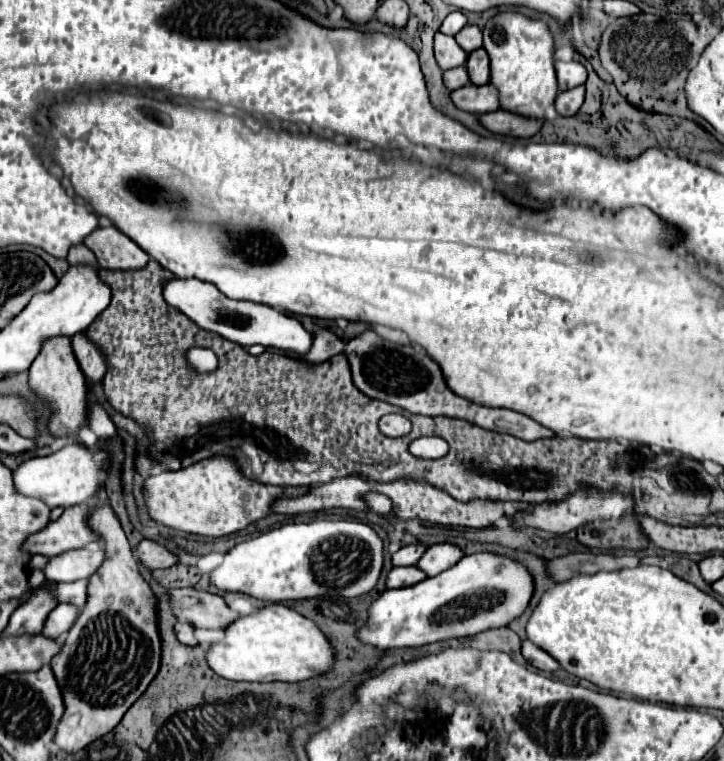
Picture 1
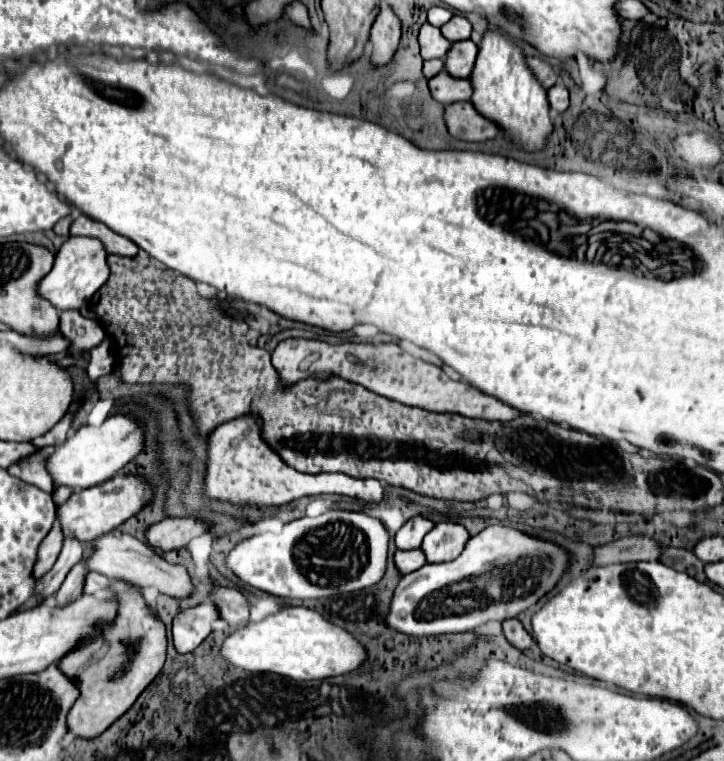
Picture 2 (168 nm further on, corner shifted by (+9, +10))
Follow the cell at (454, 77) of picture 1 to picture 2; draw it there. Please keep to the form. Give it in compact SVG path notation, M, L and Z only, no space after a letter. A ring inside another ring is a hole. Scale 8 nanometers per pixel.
M430 59L430 61L424 61L424 75L428 79L432 79L436 73L440 73L444 69L444 61L442 59Z

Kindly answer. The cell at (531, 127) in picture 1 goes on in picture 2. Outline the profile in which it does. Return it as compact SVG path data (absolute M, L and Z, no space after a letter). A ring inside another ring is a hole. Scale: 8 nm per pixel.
M470 101L446 105L444 119L450 135L462 141L486 141L502 133L502 129L492 119L480 115Z

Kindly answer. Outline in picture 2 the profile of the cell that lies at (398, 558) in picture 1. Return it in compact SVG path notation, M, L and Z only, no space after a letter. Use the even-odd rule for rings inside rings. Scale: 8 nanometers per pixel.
M412 517L408 519L402 529L396 533L396 547L398 549L420 549L424 535L434 527L432 521L424 519L424 517Z

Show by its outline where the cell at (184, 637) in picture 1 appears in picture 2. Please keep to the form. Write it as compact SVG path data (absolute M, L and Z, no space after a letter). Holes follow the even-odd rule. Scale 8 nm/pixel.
M206 601L196 607L184 609L174 617L174 647L178 653L194 651L212 631L212 621L218 619L214 603Z

